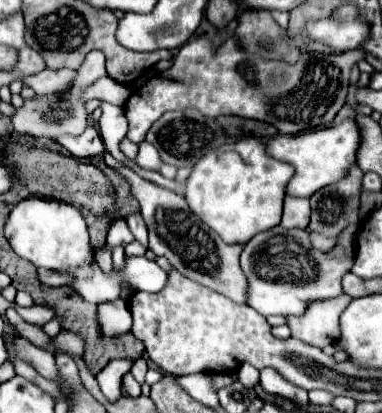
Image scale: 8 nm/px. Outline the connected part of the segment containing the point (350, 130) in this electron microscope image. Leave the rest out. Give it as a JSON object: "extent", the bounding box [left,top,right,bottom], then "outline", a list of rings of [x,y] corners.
{"extent":[267,120,359,198],"outline":[[[345,120],[339,126],[317,130],[317,132],[307,132],[307,134],[277,134],[267,140],[269,156],[277,160],[285,160],[287,164],[293,164],[295,174],[293,180],[289,180],[285,194],[295,196],[295,198],[309,198],[317,190],[321,190],[327,184],[333,184],[335,180],[343,178],[347,168],[355,166],[355,152],[359,146],[359,130],[353,120]]]}

